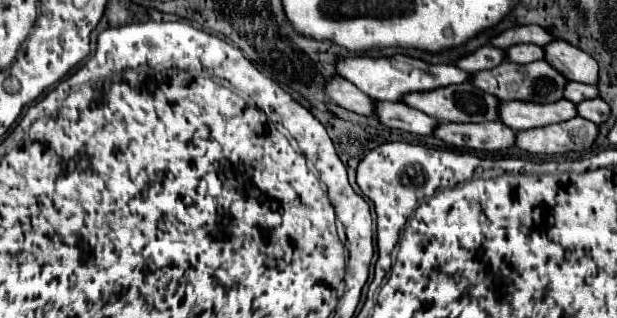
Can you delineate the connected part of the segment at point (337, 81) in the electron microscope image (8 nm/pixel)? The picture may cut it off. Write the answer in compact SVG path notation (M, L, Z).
M336 75L330 79L330 85L324 85L324 93L340 107L360 113L360 115L374 115L374 101L366 97L356 85L346 81L344 77Z

